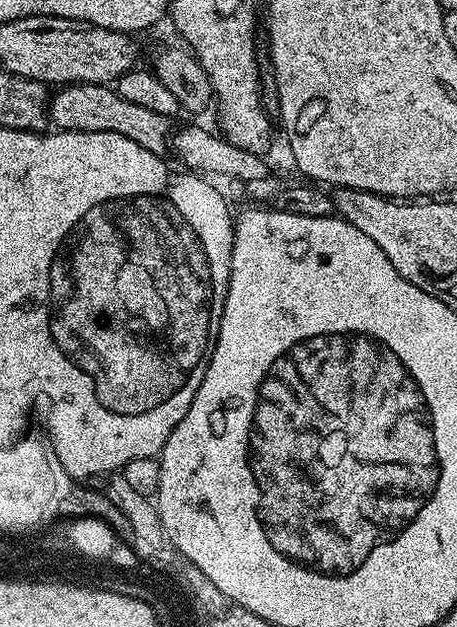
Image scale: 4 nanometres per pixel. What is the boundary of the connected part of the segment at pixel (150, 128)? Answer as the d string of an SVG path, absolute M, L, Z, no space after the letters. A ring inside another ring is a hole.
M71 83L54 90L49 100L49 121L54 128L63 131L119 133L119 137L127 137L127 141L135 141L135 145L143 145L143 149L160 156L171 147L170 116L134 105L119 97L112 86L100 83Z

